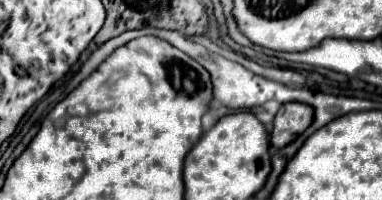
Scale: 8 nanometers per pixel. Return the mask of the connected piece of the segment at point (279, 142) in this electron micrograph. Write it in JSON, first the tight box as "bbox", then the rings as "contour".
{"bbox":[271,102,313,148],"contour":[[[303,102],[283,104],[275,116],[271,146],[283,148],[291,144],[299,134],[303,134],[313,122],[313,108]]]}

